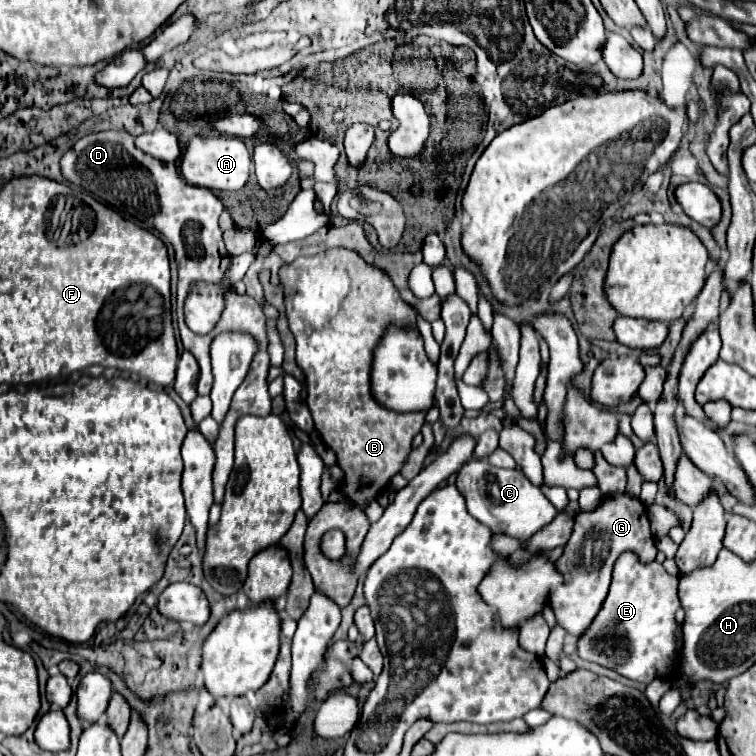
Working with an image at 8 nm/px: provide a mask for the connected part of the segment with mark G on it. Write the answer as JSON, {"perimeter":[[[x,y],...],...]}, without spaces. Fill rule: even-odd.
{"perimeter":[[[628,494],[604,496],[596,510],[580,512],[574,518],[572,536],[566,542],[562,556],[554,562],[558,572],[564,576],[564,584],[562,588],[550,590],[550,606],[556,620],[572,636],[580,636],[594,620],[608,594],[612,566],[626,550],[634,550],[642,562],[654,560],[658,552],[654,534],[650,530],[650,518],[640,498],[632,498]]]}

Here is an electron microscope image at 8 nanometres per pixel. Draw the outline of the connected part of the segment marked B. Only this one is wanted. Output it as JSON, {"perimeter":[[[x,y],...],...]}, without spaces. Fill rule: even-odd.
{"perimeter":[[[332,248],[318,252],[314,256],[298,256],[294,262],[284,264],[278,272],[280,284],[284,288],[284,304],[286,304],[286,318],[290,332],[296,338],[296,362],[306,374],[308,384],[308,398],[306,404],[312,412],[312,420],[316,432],[320,434],[324,446],[328,446],[336,454],[338,466],[344,470],[344,482],[340,486],[342,500],[328,502],[322,506],[320,512],[308,522],[306,538],[304,538],[304,562],[314,580],[314,588],[322,590],[330,600],[334,600],[340,608],[348,606],[356,580],[352,572],[338,562],[330,562],[320,552],[320,538],[326,530],[342,530],[346,536],[346,548],[356,554],[368,528],[370,520],[366,516],[366,506],[384,490],[392,476],[400,472],[408,454],[412,450],[412,438],[420,432],[426,412],[390,412],[390,408],[382,408],[370,396],[370,368],[374,358],[374,348],[386,334],[388,326],[396,328],[418,328],[416,326],[416,310],[402,300],[400,292],[394,288],[390,276],[382,272],[382,268],[372,266],[362,260],[356,252],[346,248]]]}

